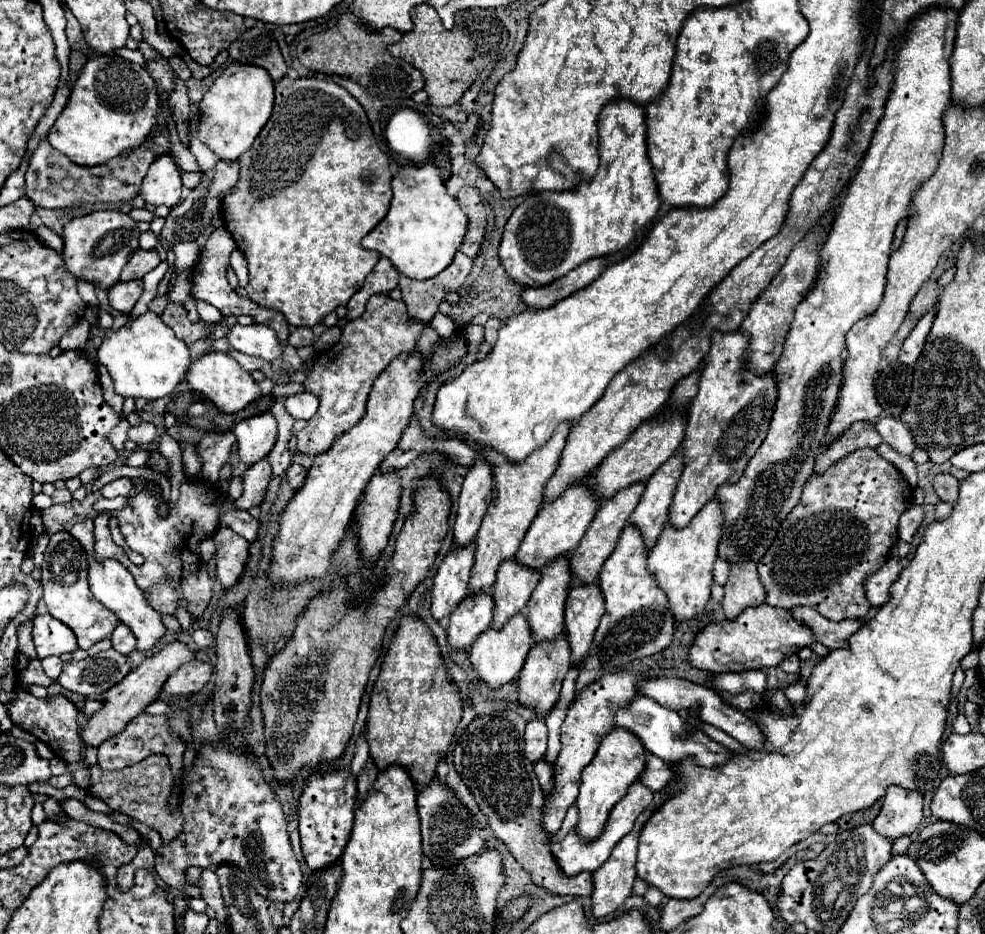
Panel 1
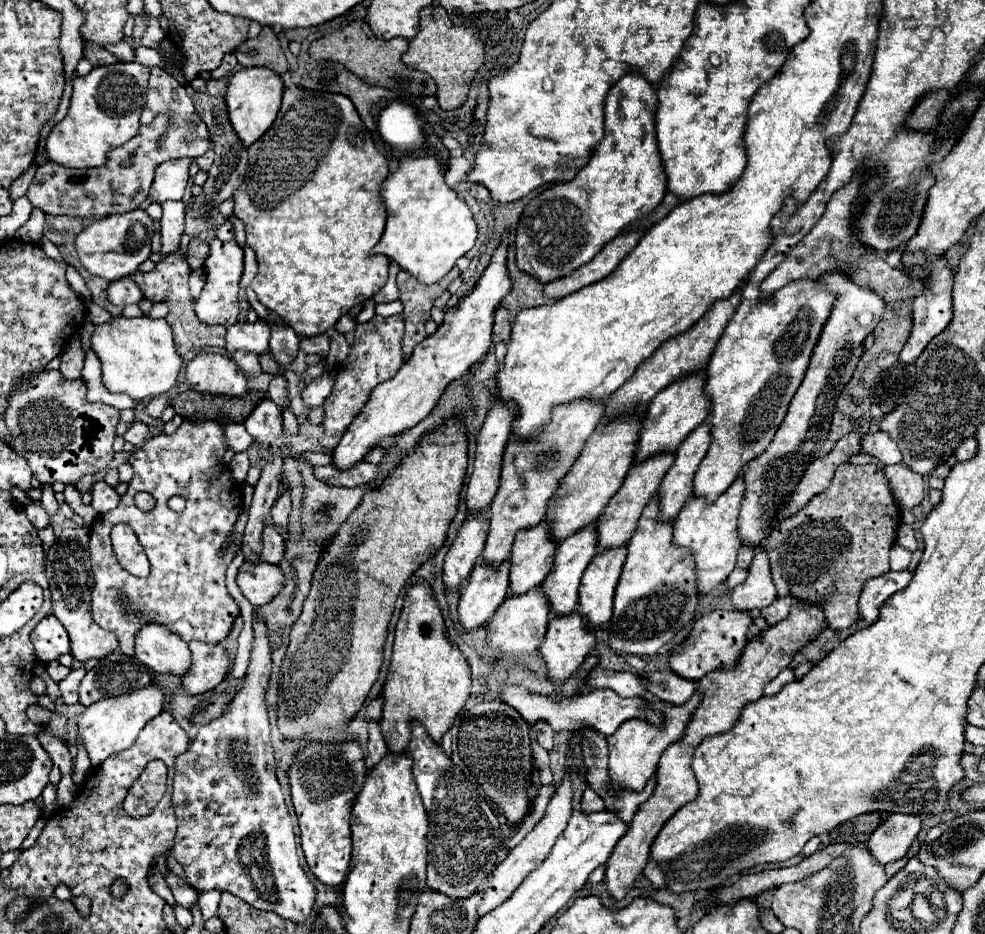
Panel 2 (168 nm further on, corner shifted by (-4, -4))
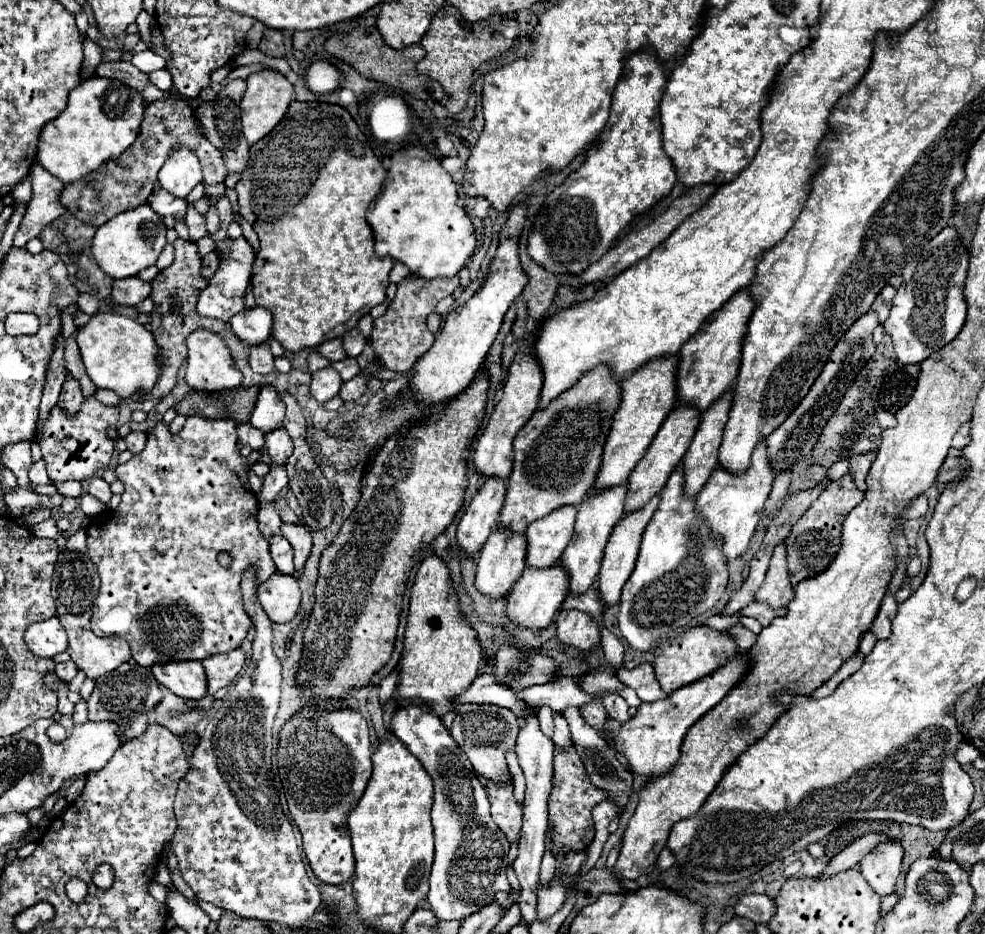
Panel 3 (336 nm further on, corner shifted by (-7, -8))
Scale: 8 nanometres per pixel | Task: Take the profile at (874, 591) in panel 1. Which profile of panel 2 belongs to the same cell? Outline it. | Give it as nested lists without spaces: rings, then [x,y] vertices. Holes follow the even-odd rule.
[[[905,570],[905,572],[887,572],[883,576],[877,576],[877,578],[867,580],[865,586],[863,586],[859,604],[857,604],[861,620],[869,624],[877,621],[881,606],[895,592],[907,588],[909,582],[911,582],[911,578],[913,578],[913,574]]]

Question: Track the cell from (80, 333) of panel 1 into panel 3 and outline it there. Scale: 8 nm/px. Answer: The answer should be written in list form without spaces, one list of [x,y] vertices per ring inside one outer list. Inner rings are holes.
[[[72,374],[66,376],[66,382],[62,386],[62,392],[60,392],[60,400],[58,400],[58,406],[64,408],[66,412],[74,414],[78,412],[80,404],[82,404],[82,388],[80,388],[80,382],[78,378],[74,378]]]

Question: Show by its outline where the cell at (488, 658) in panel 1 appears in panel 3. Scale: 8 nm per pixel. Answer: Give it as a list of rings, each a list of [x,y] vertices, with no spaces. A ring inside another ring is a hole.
[[[558,564],[554,568],[544,568],[542,572],[534,572],[534,568],[526,568],[526,572],[518,578],[518,582],[512,586],[508,594],[506,614],[510,622],[516,624],[518,628],[542,632],[552,624],[554,614],[560,610],[564,598],[566,598],[566,576],[562,576],[562,568],[558,568]]]

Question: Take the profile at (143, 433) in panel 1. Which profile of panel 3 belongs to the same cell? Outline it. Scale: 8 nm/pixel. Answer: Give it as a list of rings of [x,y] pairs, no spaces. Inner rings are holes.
[[[130,432],[124,440],[126,440],[126,444],[128,444],[128,450],[132,452],[132,454],[138,454],[144,446],[146,446],[146,434],[144,432]]]

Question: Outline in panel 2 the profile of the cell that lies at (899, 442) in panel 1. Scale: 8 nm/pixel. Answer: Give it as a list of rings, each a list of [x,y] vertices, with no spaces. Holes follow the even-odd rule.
[[[875,430],[869,432],[861,438],[861,452],[869,454],[873,458],[877,458],[881,464],[889,466],[889,464],[899,464],[903,460],[897,444],[889,438],[889,434]]]

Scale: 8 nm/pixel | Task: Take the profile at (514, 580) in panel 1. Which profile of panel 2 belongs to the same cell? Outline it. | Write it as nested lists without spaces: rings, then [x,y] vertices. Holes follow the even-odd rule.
[[[547,522],[535,528],[525,528],[515,536],[511,550],[511,594],[523,594],[545,580],[553,566],[557,544],[551,544],[551,530]]]

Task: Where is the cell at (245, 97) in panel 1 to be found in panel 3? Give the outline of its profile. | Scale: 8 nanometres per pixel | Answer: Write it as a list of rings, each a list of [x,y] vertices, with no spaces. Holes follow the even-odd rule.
[[[260,70],[248,76],[246,80],[246,92],[242,96],[240,102],[240,110],[242,110],[242,132],[248,140],[248,144],[256,144],[258,140],[262,140],[262,136],[266,136],[286,114],[288,104],[292,102],[292,84],[276,70]]]

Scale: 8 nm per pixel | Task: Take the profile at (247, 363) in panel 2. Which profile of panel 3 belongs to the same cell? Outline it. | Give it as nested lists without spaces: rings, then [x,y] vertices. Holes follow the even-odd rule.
[[[178,238],[176,240],[176,258],[174,262],[162,270],[154,280],[152,280],[152,302],[154,302],[154,310],[150,314],[150,326],[152,326],[152,334],[158,342],[158,346],[162,348],[162,364],[164,364],[164,370],[162,370],[162,376],[158,380],[158,384],[154,386],[154,392],[146,392],[146,396],[136,396],[134,400],[142,398],[150,398],[150,400],[160,400],[164,398],[166,394],[170,394],[170,390],[174,388],[176,384],[176,374],[178,374],[178,368],[182,366],[182,362],[186,360],[188,356],[188,348],[186,348],[186,338],[188,334],[192,334],[194,330],[200,330],[200,328],[208,328],[210,332],[216,332],[222,336],[224,344],[230,348],[232,352],[232,358],[234,360],[248,360],[250,358],[250,346],[248,344],[242,344],[242,340],[238,340],[234,336],[234,332],[230,332],[230,324],[222,324],[218,320],[202,320],[202,316],[198,316],[196,312],[196,302],[198,302],[198,296],[202,292],[202,288],[206,288],[206,280],[202,280],[198,276],[198,270],[202,266],[202,260],[198,256],[198,250],[196,250],[196,244],[192,240],[182,240]]]

